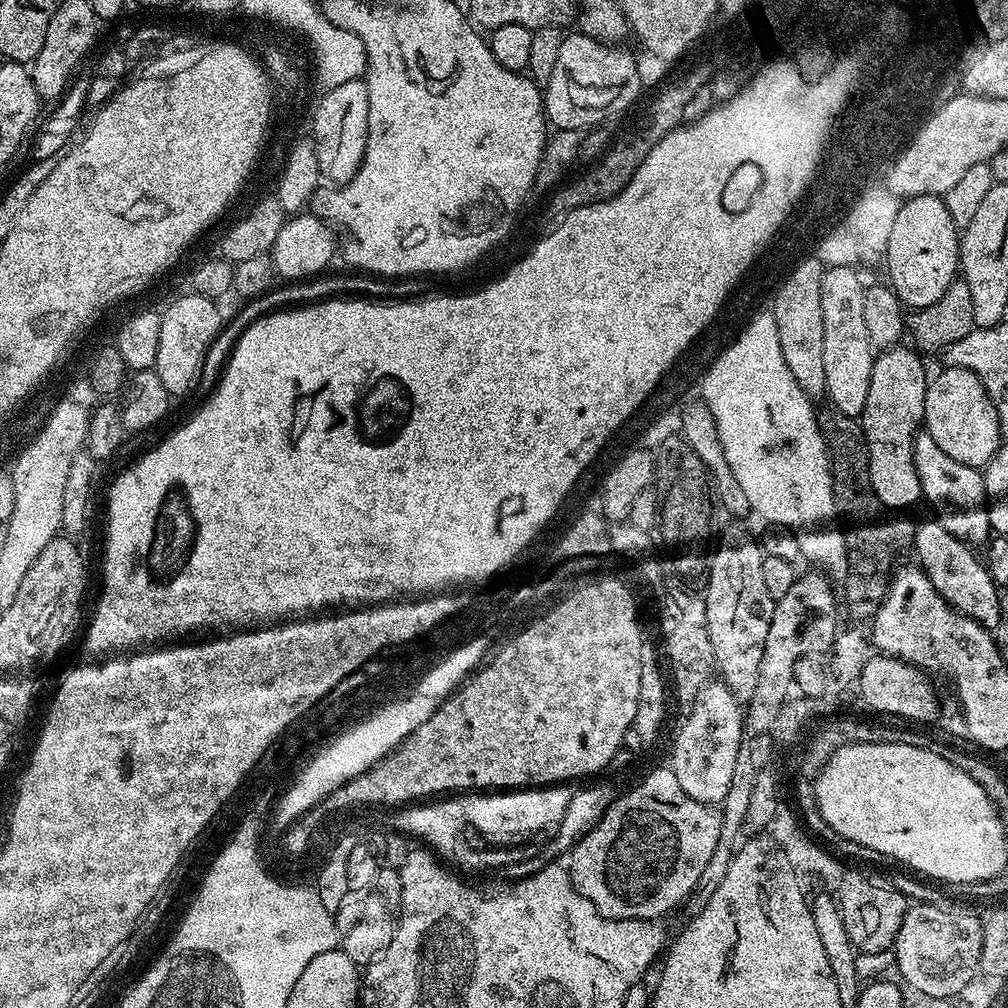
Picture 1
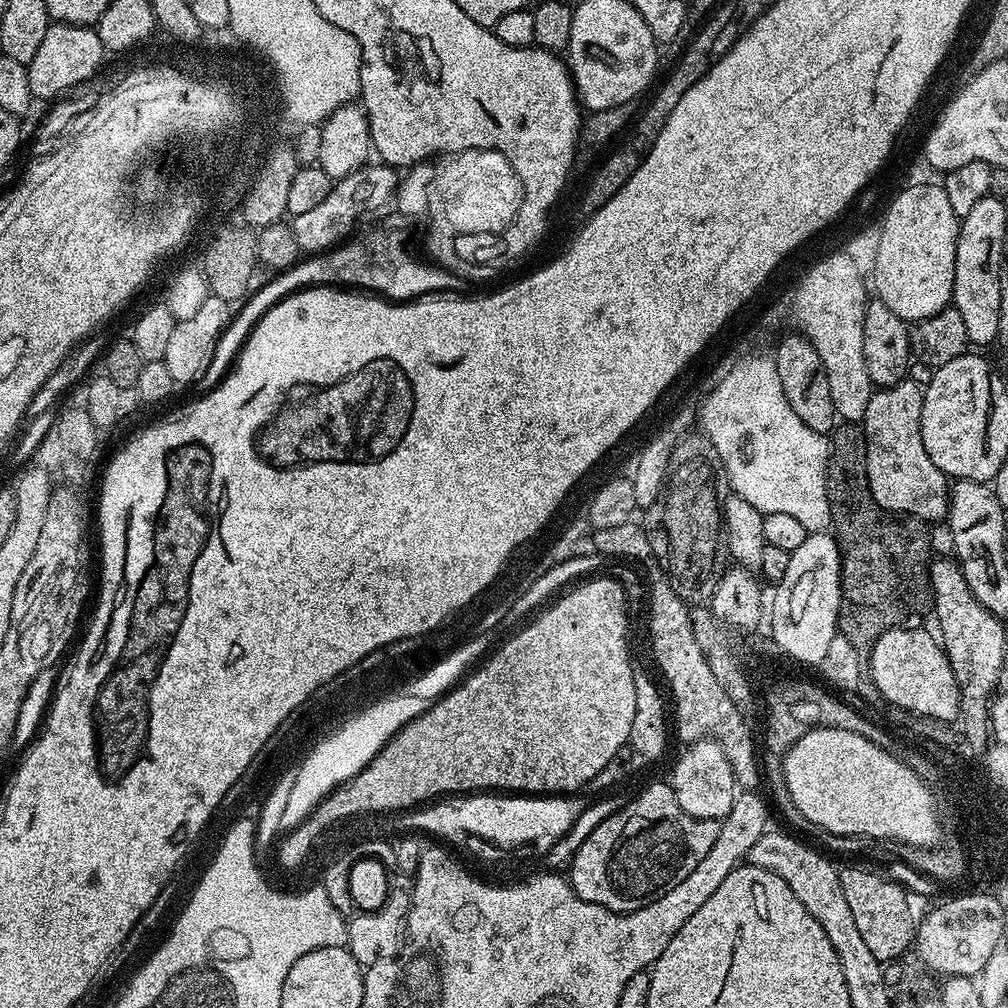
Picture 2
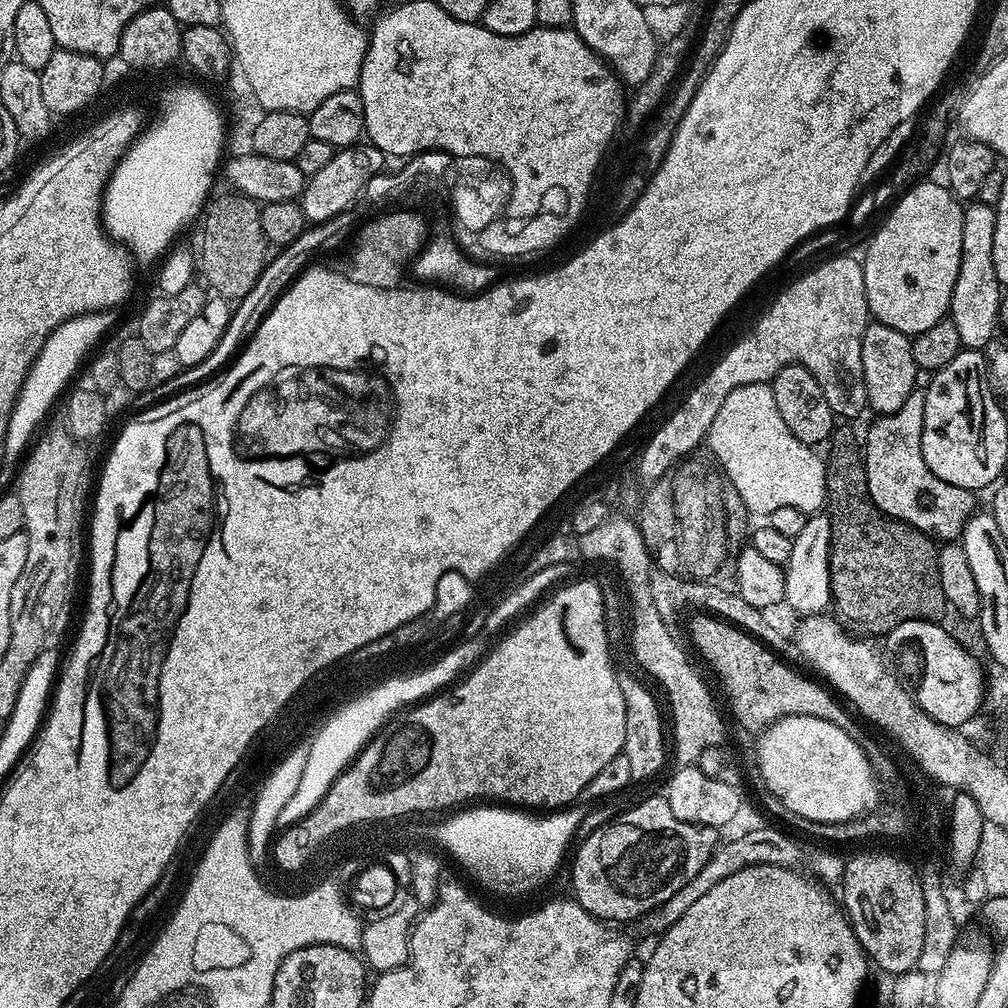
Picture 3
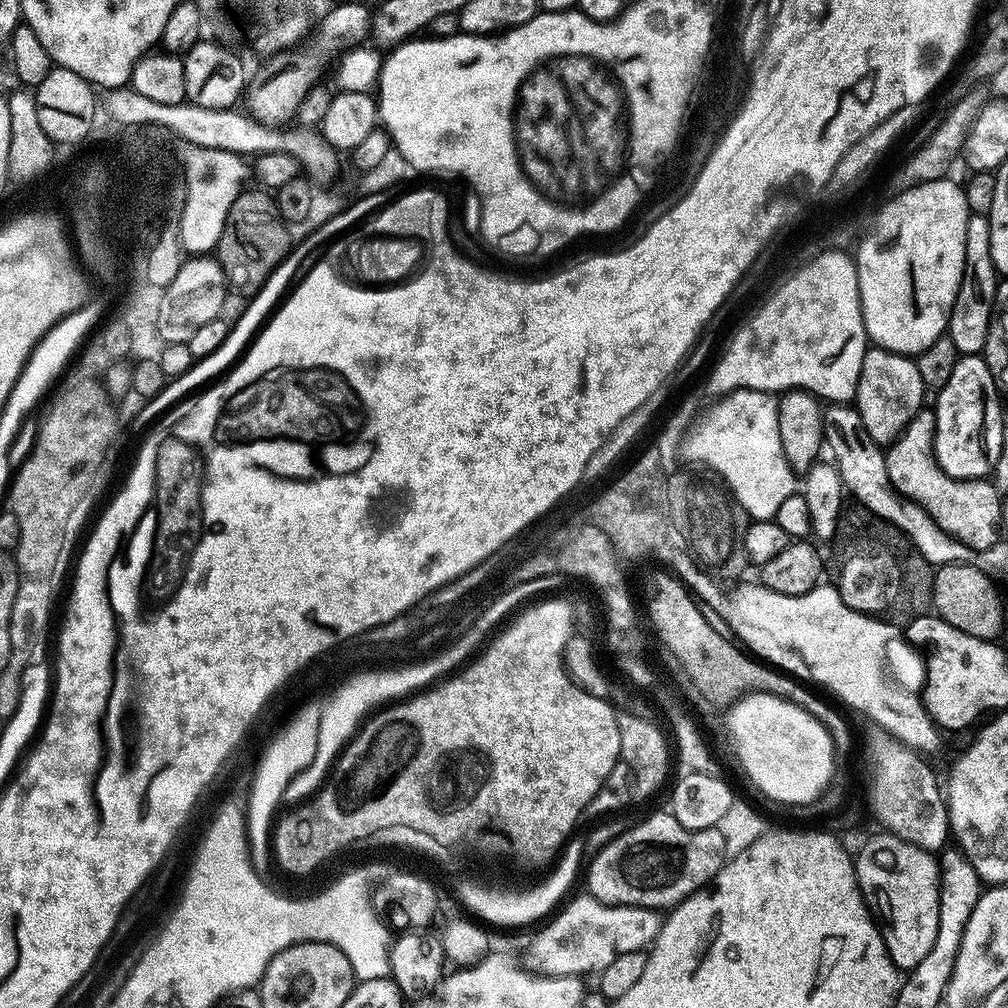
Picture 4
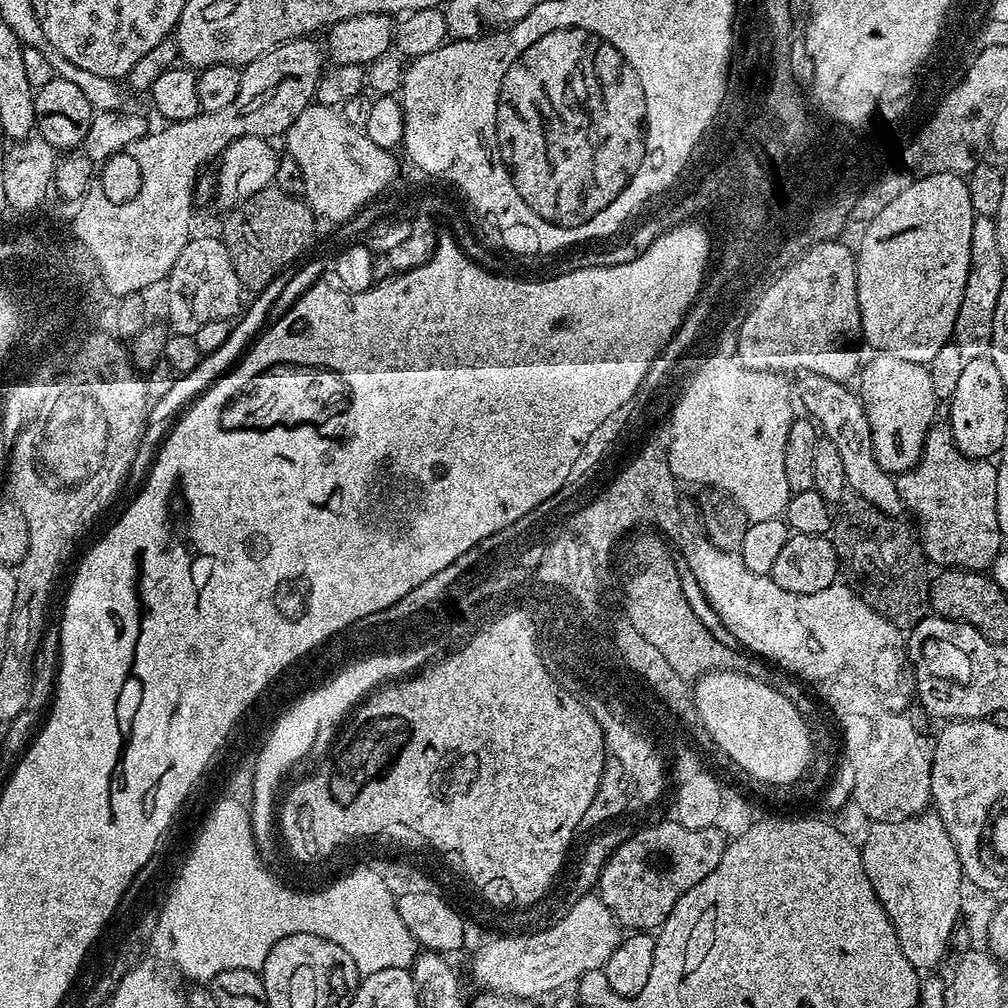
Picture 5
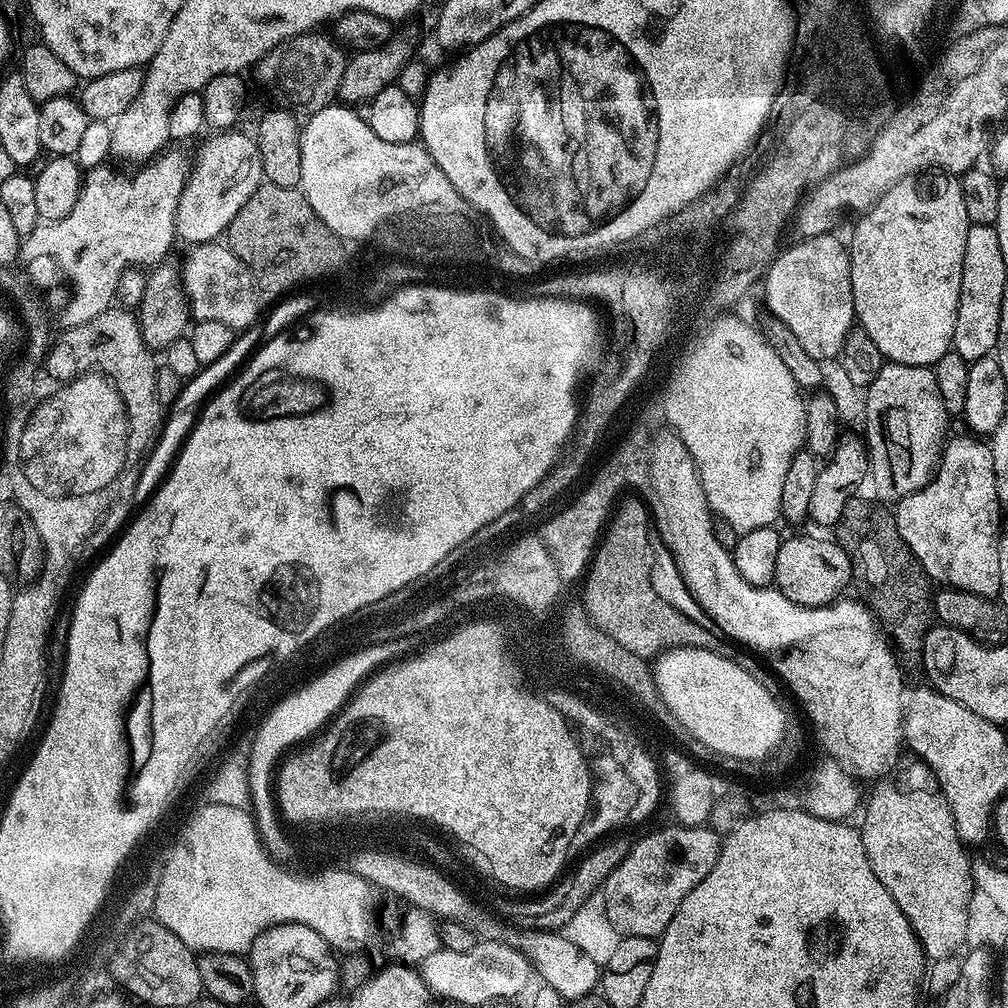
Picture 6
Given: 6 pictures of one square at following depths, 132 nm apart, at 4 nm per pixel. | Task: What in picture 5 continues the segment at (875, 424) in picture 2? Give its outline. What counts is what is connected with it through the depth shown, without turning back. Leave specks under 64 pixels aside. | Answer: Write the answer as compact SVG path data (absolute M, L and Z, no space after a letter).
M937 422L926 434L924 449L920 461L909 472L899 473L895 477L896 488L901 496L903 507L916 515L920 523L918 539L923 547L925 557L945 569L968 569L983 573L991 569L992 563L1002 551L1002 539L997 521L996 464L988 458L964 456L954 442L952 426L947 422Z

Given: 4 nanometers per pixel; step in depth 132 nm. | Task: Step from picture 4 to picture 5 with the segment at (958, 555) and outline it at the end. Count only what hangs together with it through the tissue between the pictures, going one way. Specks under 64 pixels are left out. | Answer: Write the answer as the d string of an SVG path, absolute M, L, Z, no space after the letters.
M804 372L797 377L794 392L805 412L818 426L821 433L834 443L842 459L847 487L859 499L870 502L875 508L888 515L901 515L904 507L898 494L896 482L891 473L886 473L878 466L874 458L873 434L869 419L859 395L839 380L825 378L813 372Z

